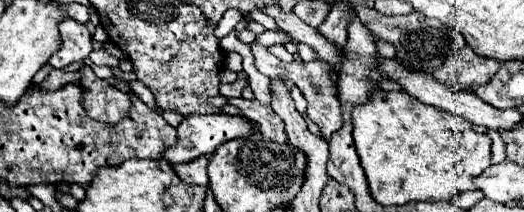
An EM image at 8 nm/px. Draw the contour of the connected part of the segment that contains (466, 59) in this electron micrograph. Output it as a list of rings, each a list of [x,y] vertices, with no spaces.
[[[467,46],[457,50],[447,62],[433,72],[437,82],[447,84],[453,92],[465,92],[471,90],[471,86],[487,84],[497,70],[501,68],[501,62],[479,58],[475,52],[471,52]]]

